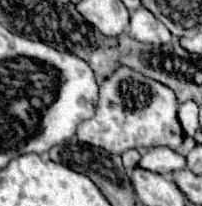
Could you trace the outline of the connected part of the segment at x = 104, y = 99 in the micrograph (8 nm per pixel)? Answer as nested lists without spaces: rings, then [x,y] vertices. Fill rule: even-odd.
[[[119,66],[101,86],[99,86],[99,102],[93,118],[85,120],[77,128],[77,138],[85,144],[103,148],[111,154],[123,154],[129,148],[151,148],[151,146],[169,146],[179,148],[185,140],[183,128],[177,118],[177,96],[161,82],[153,82],[153,78],[145,78],[129,66]],[[121,94],[137,94],[137,106],[127,108]]]

